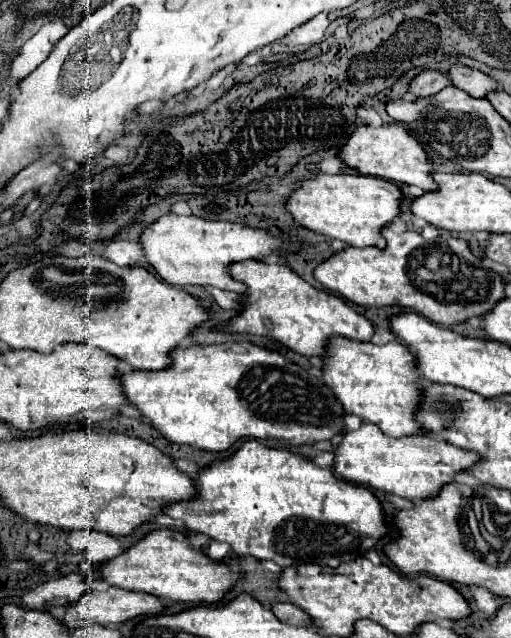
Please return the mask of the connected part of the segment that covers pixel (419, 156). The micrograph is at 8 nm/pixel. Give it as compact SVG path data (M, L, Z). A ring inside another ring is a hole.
M389 124L389 126L359 126L353 136L349 138L347 146L341 150L341 160L355 172L363 176L375 176L385 178L389 182L401 182L401 184L415 184L419 188L437 190L437 182L433 180L433 162L429 160L429 154L421 140L409 134L407 128L401 124Z

